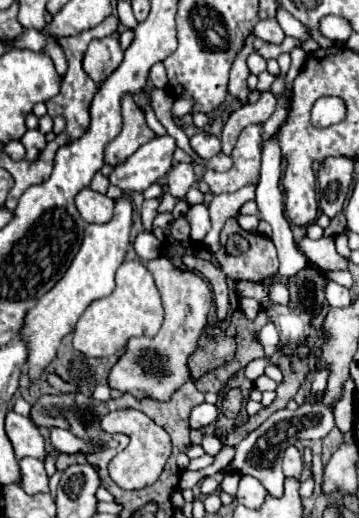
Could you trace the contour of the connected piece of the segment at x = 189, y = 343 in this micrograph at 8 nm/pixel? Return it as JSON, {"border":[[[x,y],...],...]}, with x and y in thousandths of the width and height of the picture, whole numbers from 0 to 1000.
{"border":[[[454,494],[409,506],[409,521],[426,529],[432,548],[443,556],[460,595],[460,622],[426,653],[387,649],[354,660],[348,680],[304,718],[304,745],[343,761],[348,757],[370,761],[387,772],[426,768],[443,776],[465,776],[476,772],[482,757],[499,753],[515,737],[538,737],[521,695],[549,676],[554,653],[571,637],[565,625],[571,591],[554,595],[554,587],[571,587],[571,571],[593,571],[593,568],[571,537],[543,533],[543,525],[532,521],[487,517],[471,500]]]}

